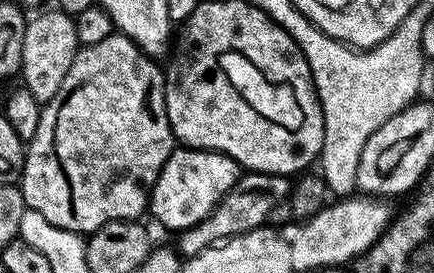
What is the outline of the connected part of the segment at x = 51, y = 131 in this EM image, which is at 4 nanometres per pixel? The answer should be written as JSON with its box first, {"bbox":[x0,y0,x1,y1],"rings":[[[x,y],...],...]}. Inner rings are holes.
{"bbox":[18,31,174,235],"rings":[[[119,31],[112,32],[100,43],[81,48],[62,83],[62,87],[58,87],[58,95],[54,95],[54,99],[50,99],[41,108],[38,131],[34,131],[34,139],[27,142],[24,155],[24,172],[20,174],[18,182],[18,188],[24,194],[24,203],[27,208],[38,211],[38,215],[42,215],[42,219],[54,223],[56,227],[62,227],[66,231],[81,235],[91,235],[111,221],[130,221],[139,218],[141,216],[139,213],[143,209],[145,212],[149,208],[150,194],[154,183],[158,179],[166,159],[170,159],[174,148],[172,124],[168,118],[166,99],[164,98],[165,70],[161,66],[159,69],[156,65],[159,64],[153,58],[146,56],[129,37],[124,36]]]}

